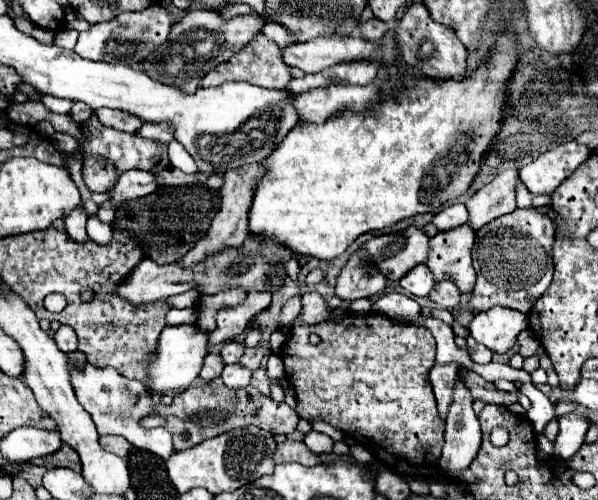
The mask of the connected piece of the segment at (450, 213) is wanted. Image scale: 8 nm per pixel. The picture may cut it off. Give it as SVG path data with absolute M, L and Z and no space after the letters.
M453 203L445 209L441 209L435 217L433 217L433 225L439 229L439 231L447 231L447 229L453 229L453 227L459 227L463 223L467 223L469 219L469 213L467 213L467 207L463 203Z

